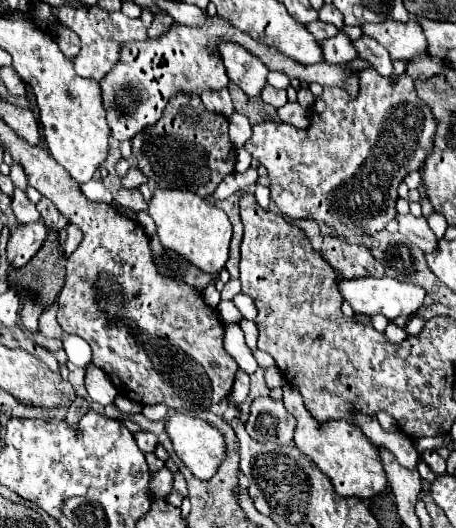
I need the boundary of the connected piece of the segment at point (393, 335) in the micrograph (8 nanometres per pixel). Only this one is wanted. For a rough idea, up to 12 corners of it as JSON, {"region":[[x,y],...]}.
{"region":[[391,322],[385,336],[391,344],[399,346],[409,338],[403,326]]}

